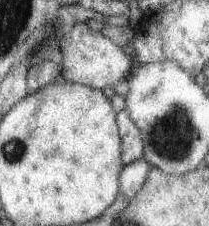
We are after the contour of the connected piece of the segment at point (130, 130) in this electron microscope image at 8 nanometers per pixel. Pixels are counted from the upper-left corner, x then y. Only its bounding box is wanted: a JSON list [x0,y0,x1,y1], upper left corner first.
[116,109,143,166]

